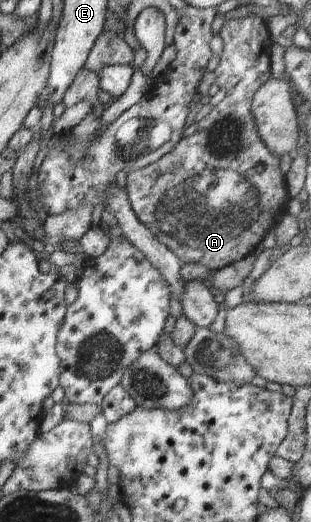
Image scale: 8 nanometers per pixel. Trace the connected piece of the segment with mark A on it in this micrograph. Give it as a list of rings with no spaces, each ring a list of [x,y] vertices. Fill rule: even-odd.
[[[248,16],[246,18],[236,18],[224,21],[220,32],[218,33],[223,39],[223,51],[220,55],[221,60],[219,66],[216,68],[216,83],[225,91],[224,99],[214,106],[203,119],[199,122],[198,130],[191,136],[183,137],[183,139],[175,146],[173,151],[170,151],[167,155],[161,158],[159,161],[141,168],[140,170],[130,171],[126,175],[126,181],[124,189],[128,195],[129,203],[135,212],[135,215],[139,218],[139,221],[147,227],[149,231],[163,244],[172,250],[175,255],[181,259],[182,263],[199,263],[205,265],[210,270],[227,267],[232,263],[241,261],[245,256],[253,253],[255,247],[263,240],[265,234],[269,232],[271,227],[277,225],[280,220],[279,215],[286,211],[287,203],[289,202],[288,193],[286,190],[285,176],[281,173],[279,165],[281,165],[280,159],[276,158],[270,149],[262,142],[262,139],[257,133],[253,114],[251,111],[251,102],[256,91],[271,78],[271,64],[270,64],[270,50],[273,44],[273,37],[268,31],[266,25],[266,17],[261,16]]]

